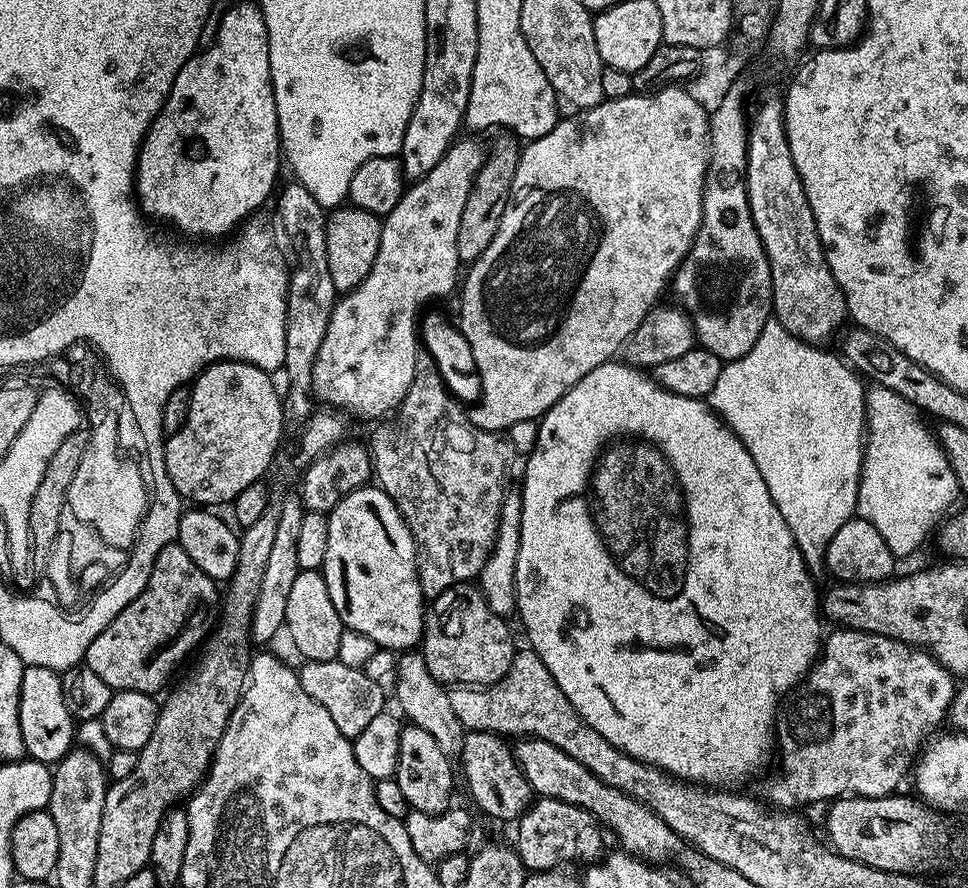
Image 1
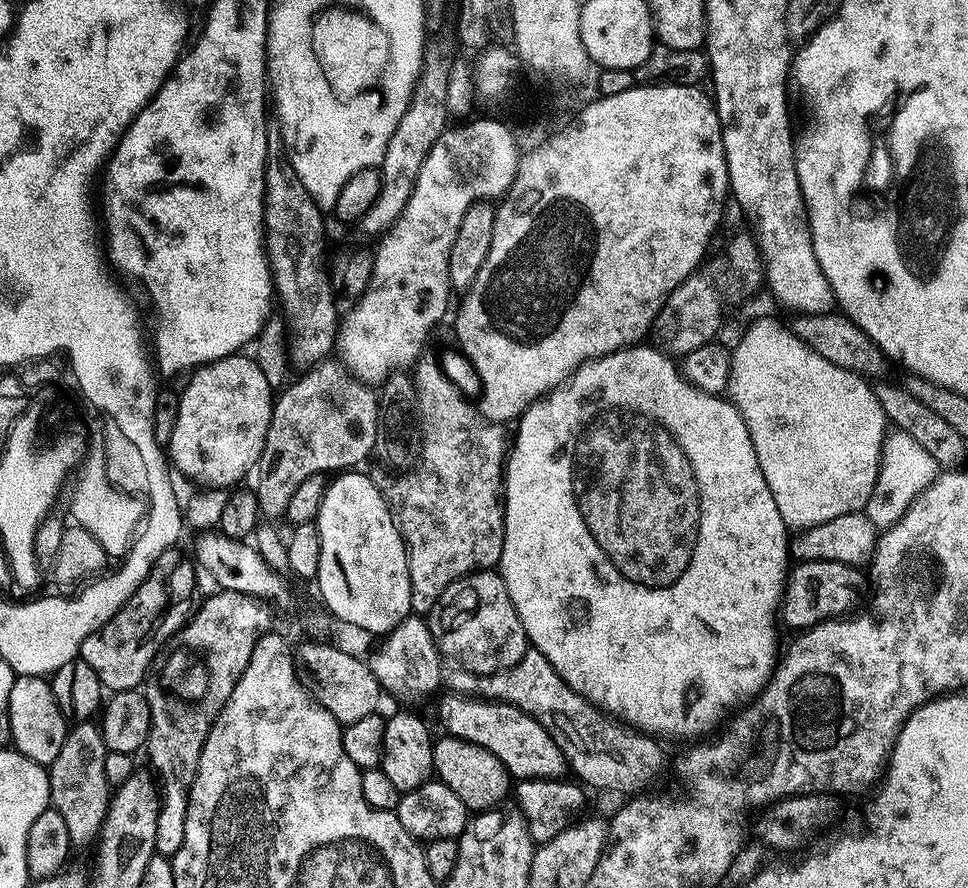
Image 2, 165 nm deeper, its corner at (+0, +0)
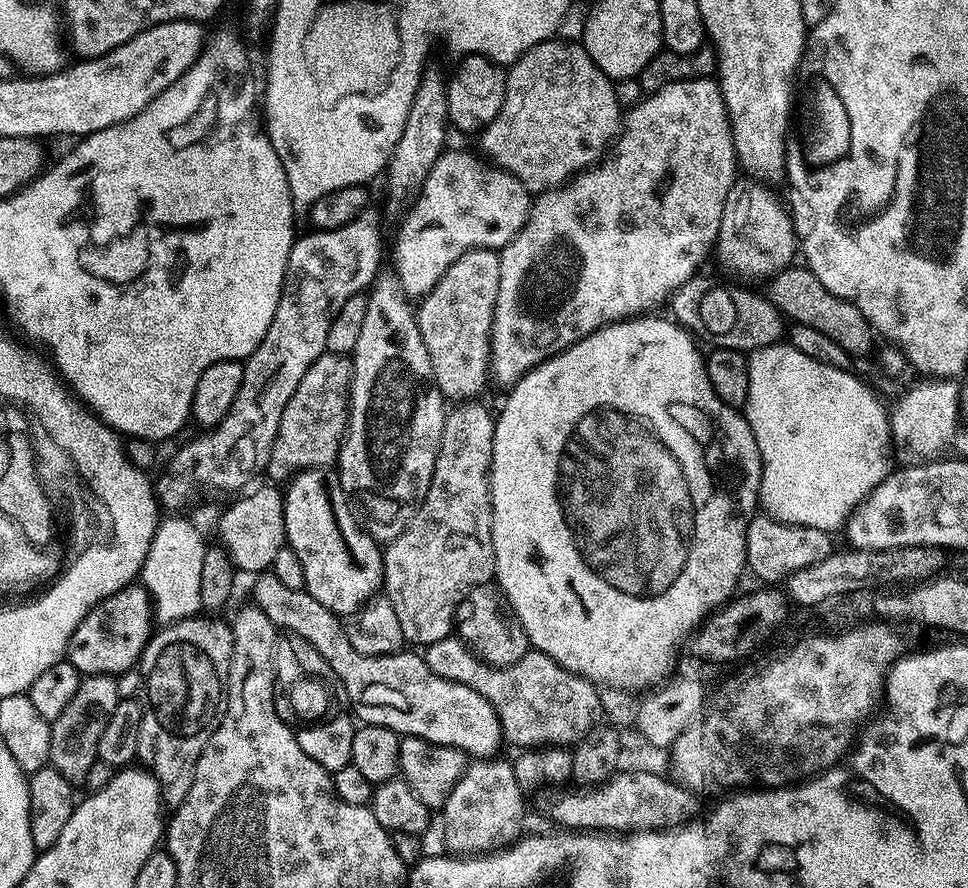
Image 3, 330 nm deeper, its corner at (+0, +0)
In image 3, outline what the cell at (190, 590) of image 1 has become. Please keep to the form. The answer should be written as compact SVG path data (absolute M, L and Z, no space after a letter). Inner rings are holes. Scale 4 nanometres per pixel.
M133 582L120 590L124 596L109 596L88 611L68 643L67 663L73 664L82 674L115 677L132 670L136 659L145 655L148 641L154 635L153 599L140 582Z

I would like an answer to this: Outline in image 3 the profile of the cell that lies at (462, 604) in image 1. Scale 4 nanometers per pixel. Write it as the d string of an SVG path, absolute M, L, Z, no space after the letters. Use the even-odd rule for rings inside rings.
M495 583L477 584L470 589L456 606L454 632L462 643L468 645L483 663L493 668L509 668L528 653L530 645L520 619L512 611L512 605Z

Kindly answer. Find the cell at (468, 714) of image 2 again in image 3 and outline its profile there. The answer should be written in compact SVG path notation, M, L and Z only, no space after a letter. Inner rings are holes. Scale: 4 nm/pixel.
M271 570L260 572L255 580L256 585L252 588L255 607L262 609L277 629L284 631L285 628L293 637L301 636L312 643L314 649L330 664L335 679L345 686L349 697L362 695L364 688L372 688L372 684L384 684L389 694L386 708L380 708L380 700L376 700L376 708L372 709L372 700L368 700L364 707L371 710L371 723L395 729L399 729L400 724L408 724L407 731L411 735L458 748L472 758L492 758L499 753L496 751L500 748L500 739L505 739L505 730L501 727L499 713L492 703L482 698L482 694L438 678L438 674L434 674L424 661L423 655L415 656L412 650L395 652L393 656L358 654L341 617L322 606L322 602L315 600L308 591L286 586Z

